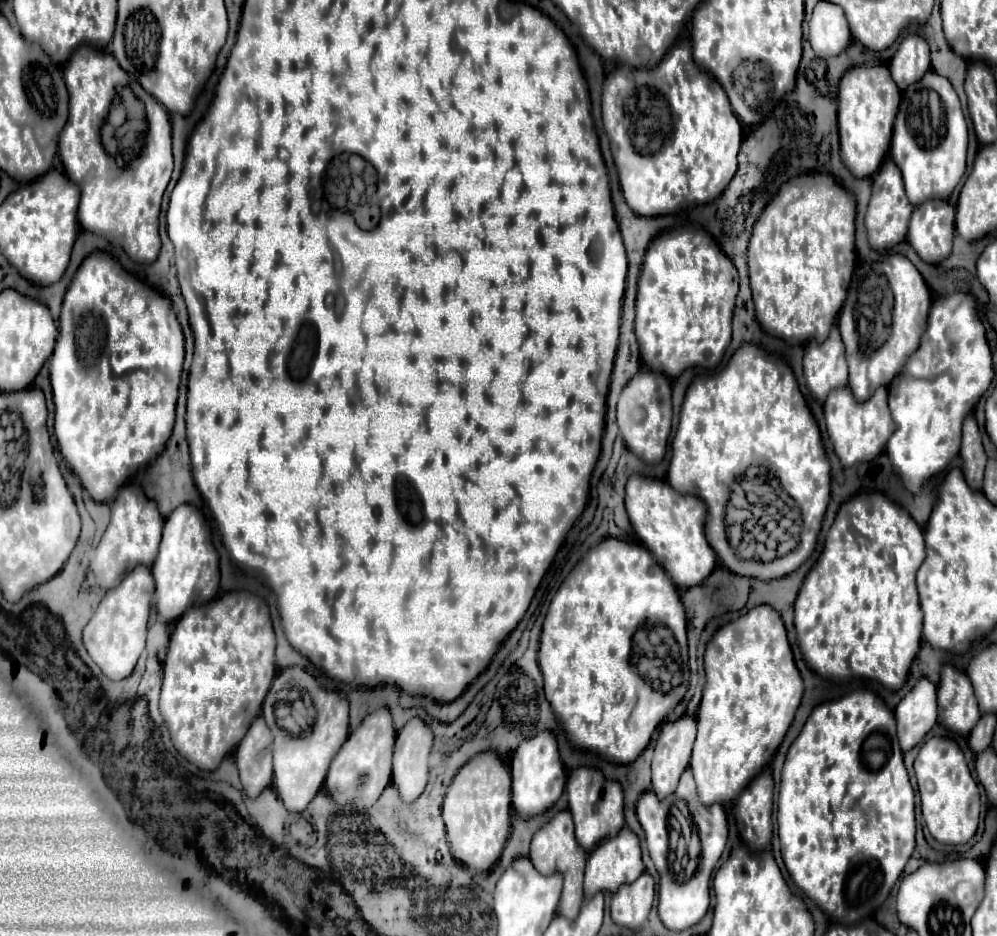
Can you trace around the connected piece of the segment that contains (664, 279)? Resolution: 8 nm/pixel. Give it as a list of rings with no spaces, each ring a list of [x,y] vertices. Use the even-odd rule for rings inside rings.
[[[704,229],[664,231],[646,251],[638,279],[636,337],[642,363],[670,379],[690,367],[716,367],[732,341],[738,271]]]

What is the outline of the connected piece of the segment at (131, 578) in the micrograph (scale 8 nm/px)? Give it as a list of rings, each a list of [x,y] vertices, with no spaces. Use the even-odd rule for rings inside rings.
[[[140,565],[132,573],[128,573],[118,587],[104,595],[94,617],[84,627],[82,633],[84,647],[92,661],[102,669],[102,673],[110,681],[122,681],[134,671],[136,661],[146,645],[146,623],[150,617],[152,597],[154,597],[152,573],[148,567]]]

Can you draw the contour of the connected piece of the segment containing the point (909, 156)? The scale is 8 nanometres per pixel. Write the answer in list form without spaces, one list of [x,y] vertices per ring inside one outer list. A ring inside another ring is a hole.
[[[928,71],[920,83],[914,83],[902,93],[900,111],[894,125],[892,149],[890,157],[900,167],[904,189],[910,203],[916,207],[928,199],[948,199],[954,187],[960,183],[966,171],[966,145],[968,145],[968,127],[964,121],[946,121],[946,119],[962,119],[962,107],[956,91],[948,83],[948,79]],[[938,93],[940,99],[940,117],[944,123],[932,115],[932,107],[928,107],[928,95]]]

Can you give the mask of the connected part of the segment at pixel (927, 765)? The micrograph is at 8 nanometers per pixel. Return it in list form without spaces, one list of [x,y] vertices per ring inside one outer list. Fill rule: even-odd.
[[[944,737],[928,739],[914,761],[914,771],[922,799],[922,817],[930,835],[946,845],[968,843],[978,829],[980,791],[956,741]]]

